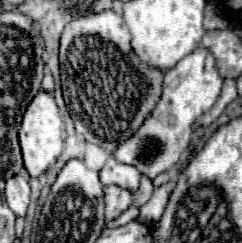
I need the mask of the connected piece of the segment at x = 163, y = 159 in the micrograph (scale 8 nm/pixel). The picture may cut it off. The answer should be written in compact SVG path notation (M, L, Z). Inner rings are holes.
M196 48L192 54L182 58L174 68L164 74L162 96L152 110L152 116L148 116L148 120L144 120L144 124L138 128L138 132L124 144L120 144L120 148L116 148L112 156L116 156L116 160L120 160L122 164L132 164L142 176L148 176L150 180L154 180L162 172L172 170L190 146L196 120L214 106L220 90L222 78L218 74L214 56L206 48ZM150 140L156 142L156 152L150 158L144 158L144 150Z

